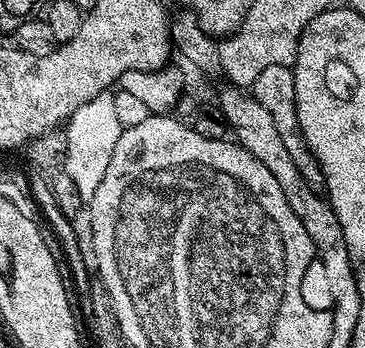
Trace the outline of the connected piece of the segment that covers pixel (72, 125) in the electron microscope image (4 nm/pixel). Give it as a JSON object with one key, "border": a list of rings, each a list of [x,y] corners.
{"border":[[[110,91],[78,107],[66,123],[64,132],[68,139],[68,175],[72,176],[84,201],[90,200],[99,187],[122,130],[120,119],[117,118],[114,93]]]}

